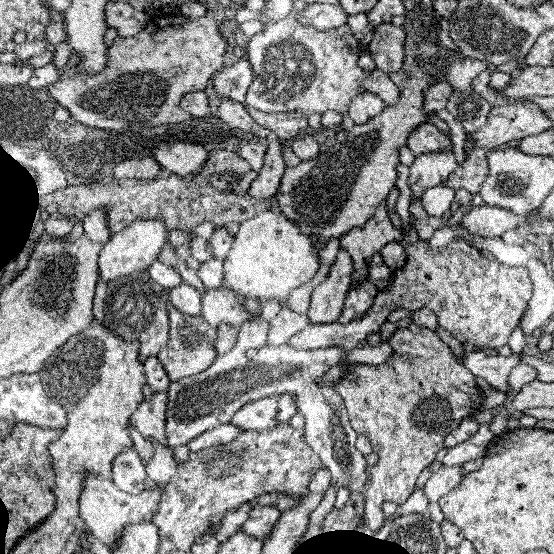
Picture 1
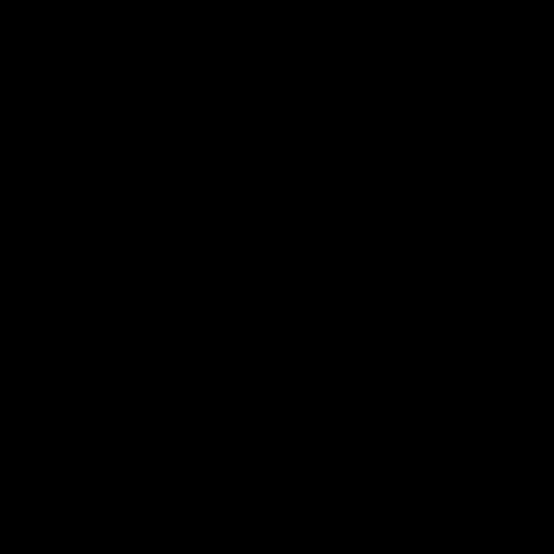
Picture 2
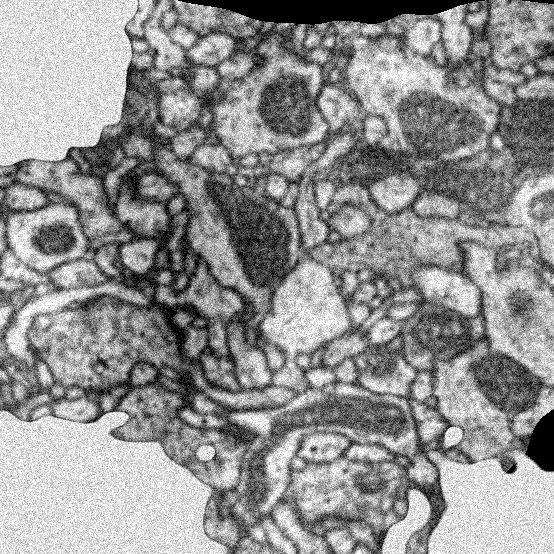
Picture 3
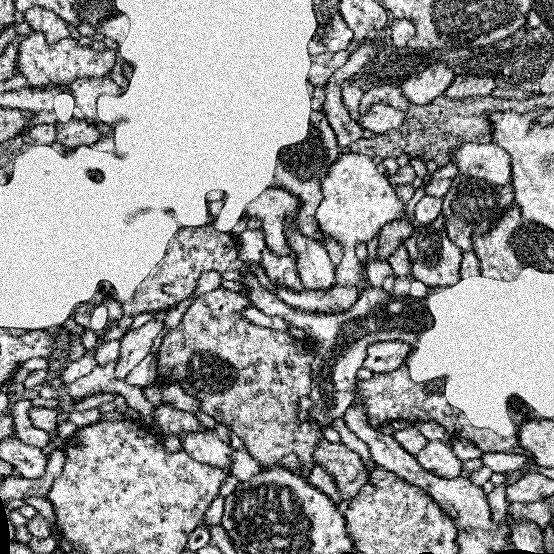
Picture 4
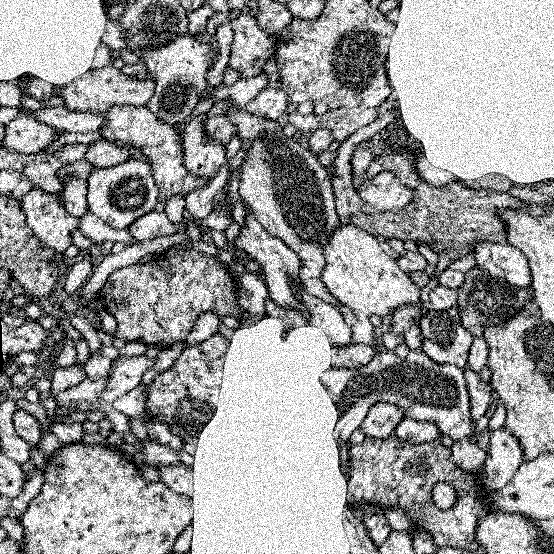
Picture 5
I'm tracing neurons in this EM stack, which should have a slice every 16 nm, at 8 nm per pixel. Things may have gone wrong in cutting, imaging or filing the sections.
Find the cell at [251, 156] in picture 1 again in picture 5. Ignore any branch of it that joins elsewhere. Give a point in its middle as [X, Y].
[360, 158]

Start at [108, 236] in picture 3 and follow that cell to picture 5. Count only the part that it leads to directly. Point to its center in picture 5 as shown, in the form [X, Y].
[159, 143]

